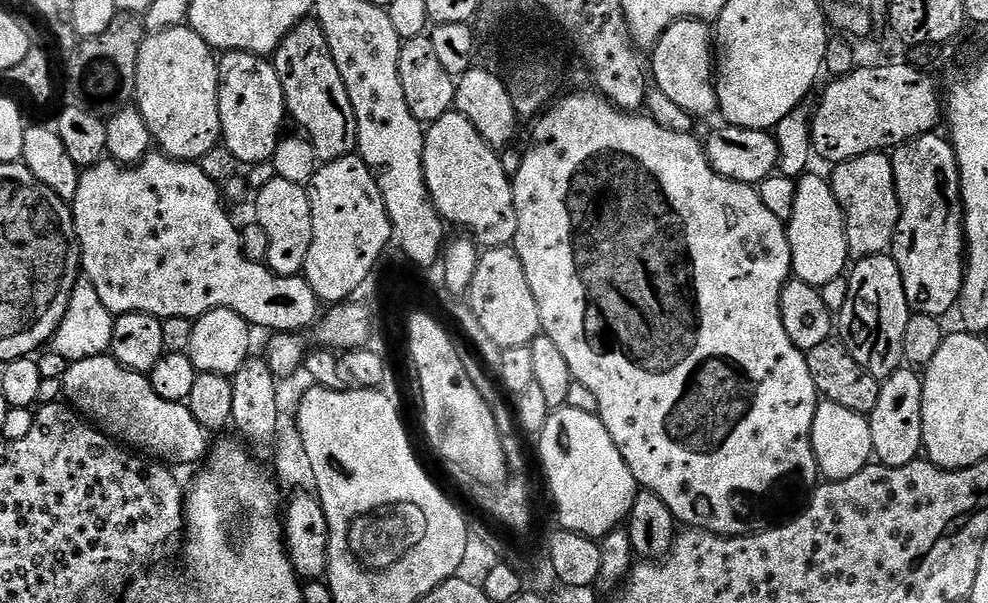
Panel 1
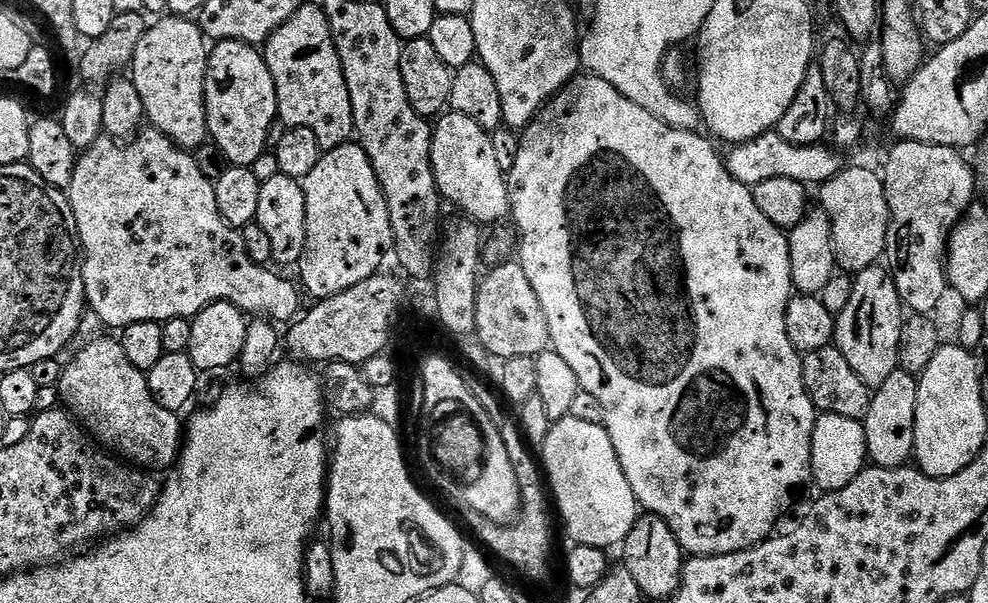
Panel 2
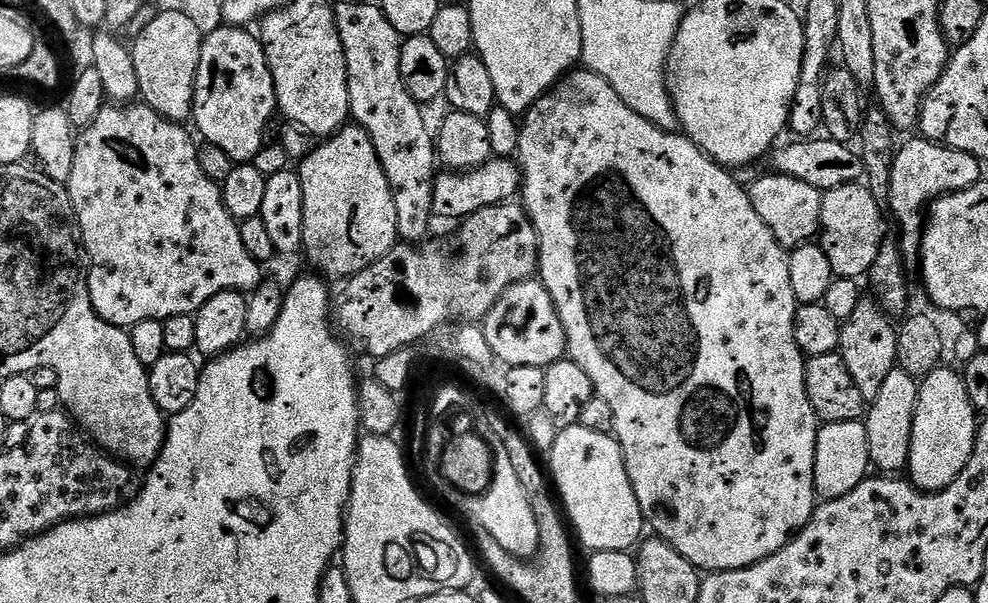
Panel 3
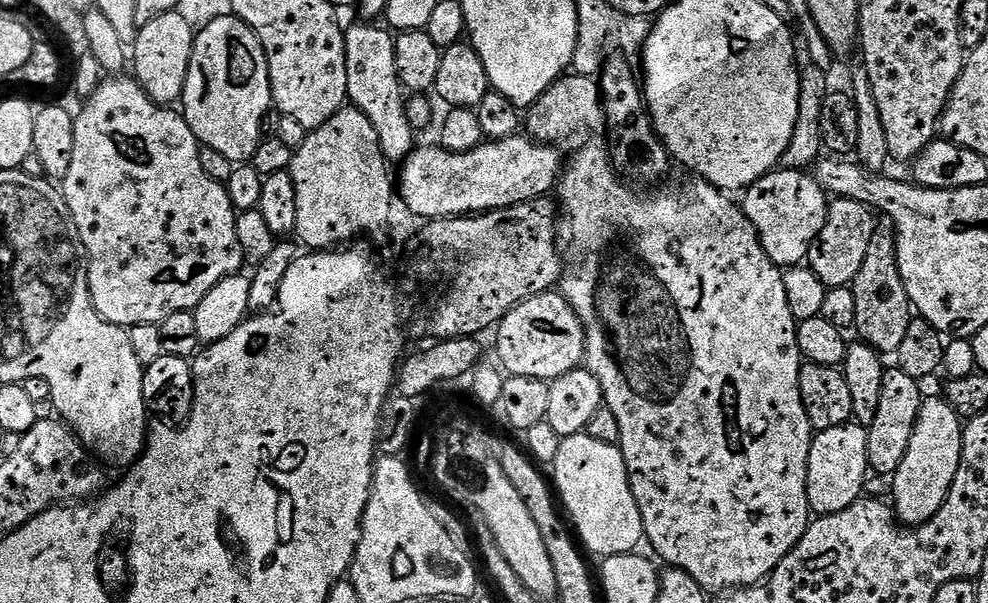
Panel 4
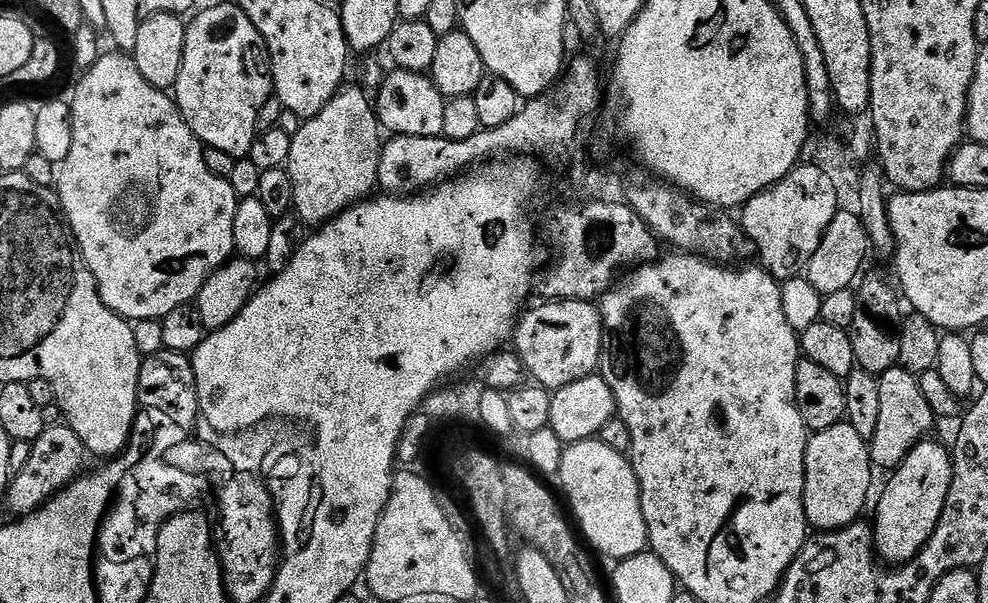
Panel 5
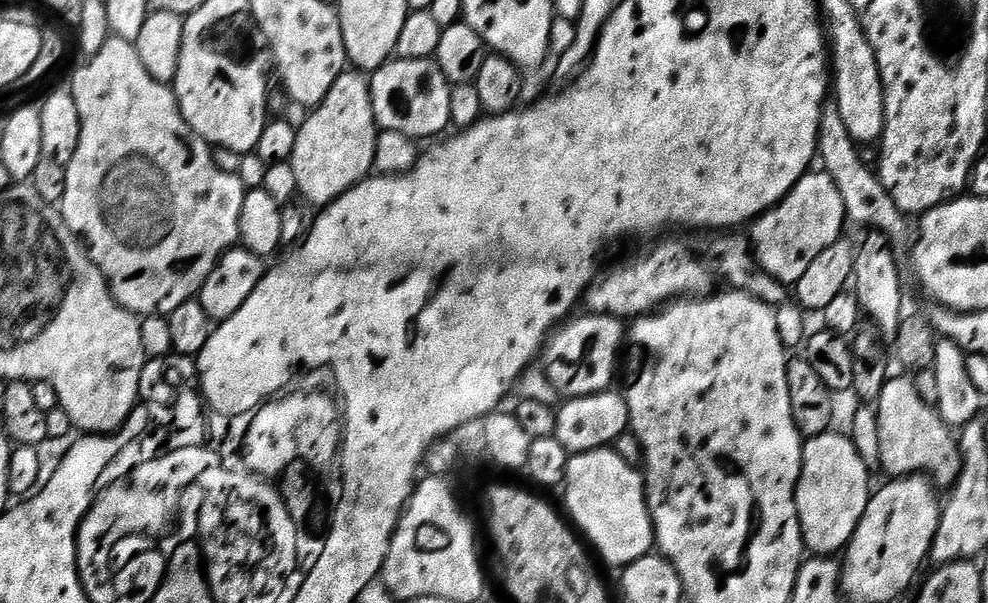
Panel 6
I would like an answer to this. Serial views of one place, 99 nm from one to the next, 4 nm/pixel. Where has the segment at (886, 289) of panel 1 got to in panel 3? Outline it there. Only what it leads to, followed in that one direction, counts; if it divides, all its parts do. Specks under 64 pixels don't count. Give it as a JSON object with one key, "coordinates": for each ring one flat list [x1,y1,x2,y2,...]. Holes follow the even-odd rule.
{"coordinates":[[861,299,858,310,854,310,854,314,850,314,850,318,843,321,838,349,838,353,846,362,846,369,850,372,854,386,858,386,858,391,866,402,878,398,878,390,882,390,882,382,886,382,886,377,898,366,897,325,893,323,887,312,880,308,875,299,869,299]]}

